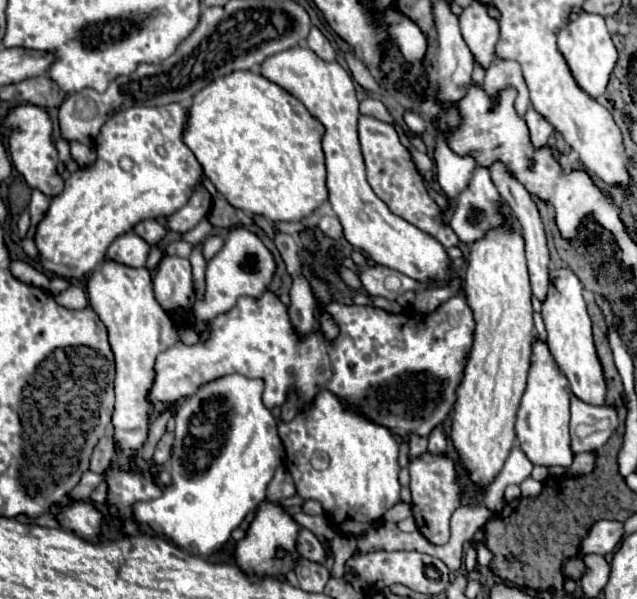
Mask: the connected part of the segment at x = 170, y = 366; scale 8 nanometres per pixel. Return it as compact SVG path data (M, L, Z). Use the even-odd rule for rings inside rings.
M266 291L258 301L238 299L232 311L218 315L210 323L212 335L206 343L184 345L182 341L178 341L166 353L160 353L156 357L156 365L154 365L156 375L146 399L152 405L176 403L188 395L194 395L200 385L208 383L208 379L216 379L220 375L230 375L230 373L242 373L246 377L264 379L266 383L264 403L270 409L274 405L282 405L290 389L296 389L298 393L302 393L304 405L310 405L310 401L320 389L328 389L334 395L342 397L344 401L356 405L372 421L388 427L394 435L400 435L400 437L406 437L408 433L428 435L438 423L442 423L448 417L448 413L454 407L454 399L456 399L454 391L460 383L466 355L472 345L474 319L464 295L448 299L438 311L428 315L418 315L418 313L408 315L408 311L402 315L392 315L378 307L360 307L360 305L348 307L342 303L330 303L328 311L332 313L332 317L340 327L338 339L328 343L322 339L322 335L316 329L312 337L300 341L290 325L286 307L274 293Z

